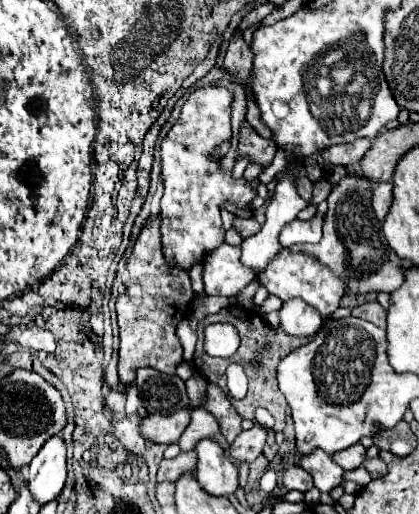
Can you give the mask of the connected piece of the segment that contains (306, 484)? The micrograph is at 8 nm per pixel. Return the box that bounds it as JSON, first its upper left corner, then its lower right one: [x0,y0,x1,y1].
[284,465,312,493]

